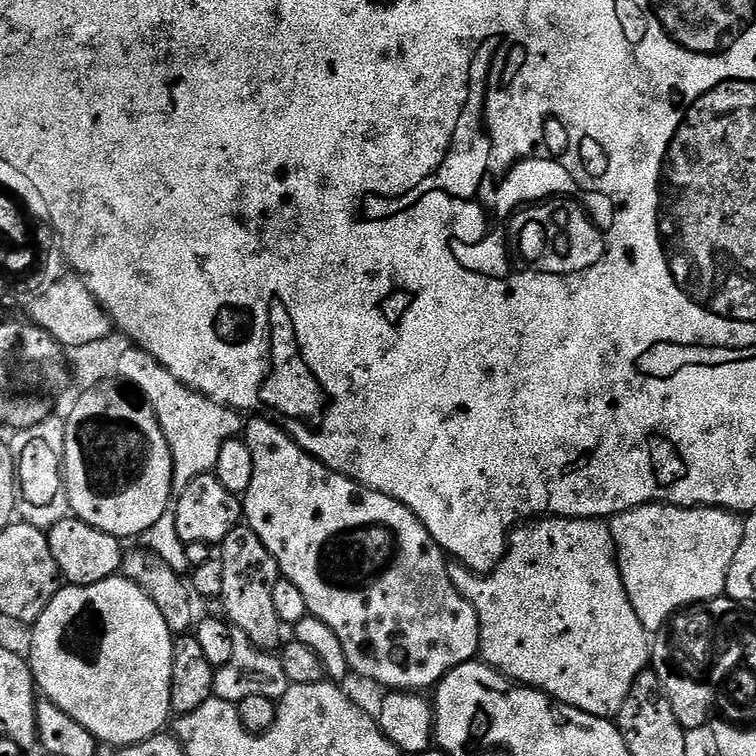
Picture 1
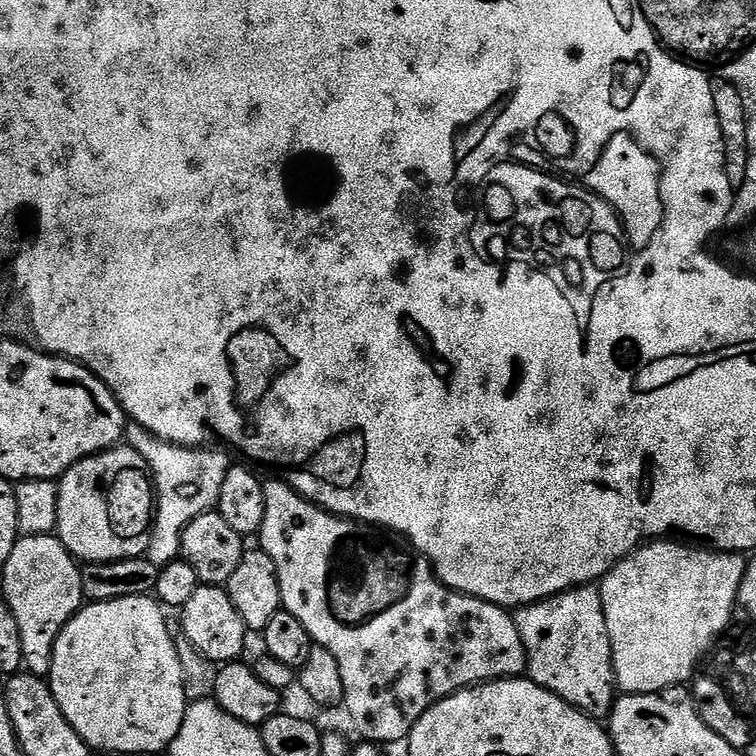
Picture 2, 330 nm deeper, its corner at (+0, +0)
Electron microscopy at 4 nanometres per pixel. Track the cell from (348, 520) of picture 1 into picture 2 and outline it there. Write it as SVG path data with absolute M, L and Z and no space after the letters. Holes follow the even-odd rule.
M265 479L264 493L266 494L266 518L262 518L258 541L260 540L259 547L266 554L270 554L278 570L280 603L283 611L294 614L294 618L298 618L298 622L306 626L315 647L325 648L330 650L330 654L334 654L334 659L338 661L338 667L342 670L343 707L348 708L348 716L352 719L353 726L364 735L361 737L365 741L375 742L380 746L389 746L388 744L394 743L395 740L407 741L418 718L422 718L422 714L426 714L430 706L434 706L447 696L452 696L463 688L472 688L475 684L486 684L490 680L514 680L525 675L528 667L528 652L524 649L524 643L518 634L513 613L496 604L461 592L453 592L452 589L444 587L444 583L432 571L428 559L417 552L399 532L374 524L362 524L359 520L350 520L347 516L336 516L332 512L327 512L302 494L295 492L286 480Z

